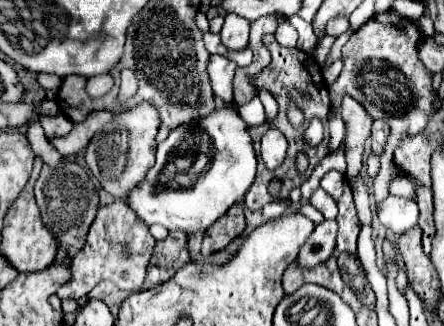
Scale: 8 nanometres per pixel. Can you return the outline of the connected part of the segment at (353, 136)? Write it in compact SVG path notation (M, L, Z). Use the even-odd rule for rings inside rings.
M343 95L341 119L345 121L345 127L347 127L347 139L345 139L345 145L347 145L347 179L351 179L361 169L363 145L371 133L373 117L351 95Z

